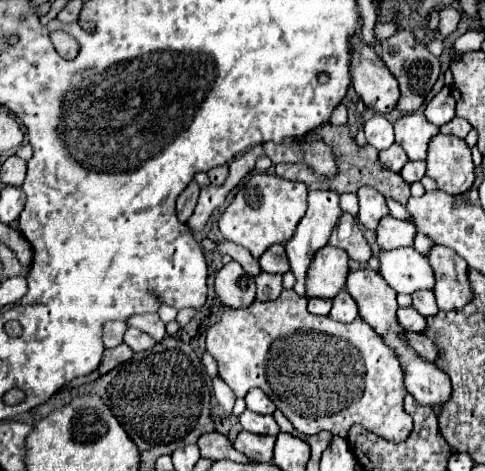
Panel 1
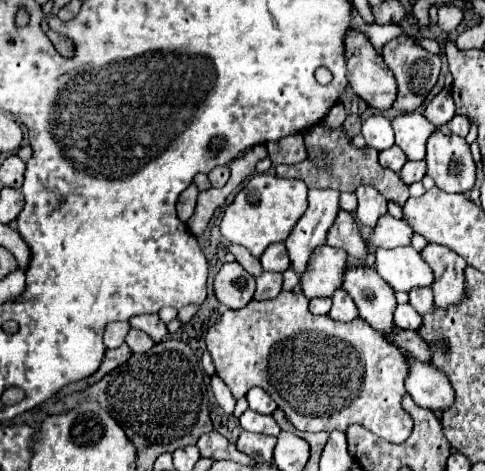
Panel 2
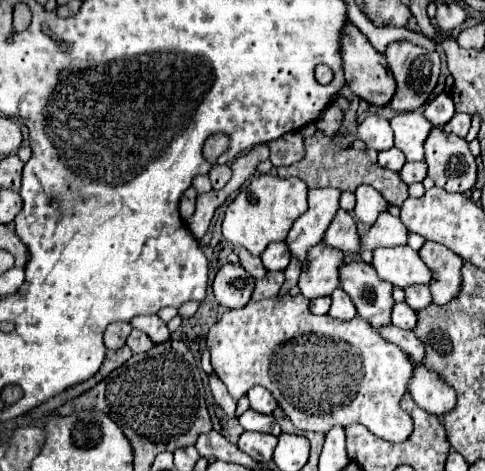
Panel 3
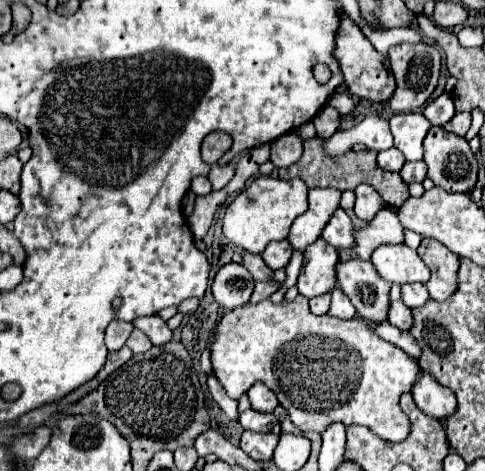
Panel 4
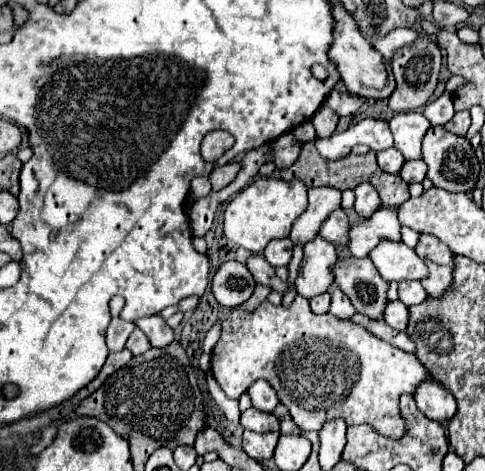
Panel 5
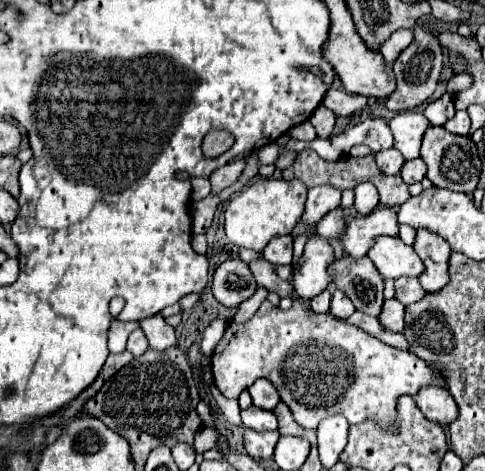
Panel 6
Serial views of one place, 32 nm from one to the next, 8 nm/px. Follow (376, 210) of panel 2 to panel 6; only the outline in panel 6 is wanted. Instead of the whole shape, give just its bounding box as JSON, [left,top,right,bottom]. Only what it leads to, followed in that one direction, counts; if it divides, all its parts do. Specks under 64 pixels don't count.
[354,182,380,214]

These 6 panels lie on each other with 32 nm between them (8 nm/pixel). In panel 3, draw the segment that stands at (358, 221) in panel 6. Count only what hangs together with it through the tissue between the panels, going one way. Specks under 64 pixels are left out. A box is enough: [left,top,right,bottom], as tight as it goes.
[360,210,408,262]

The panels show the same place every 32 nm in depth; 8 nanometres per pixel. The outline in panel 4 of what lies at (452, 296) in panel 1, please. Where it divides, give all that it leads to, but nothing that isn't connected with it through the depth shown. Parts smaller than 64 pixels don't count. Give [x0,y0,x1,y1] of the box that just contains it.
[418,238,458,302]

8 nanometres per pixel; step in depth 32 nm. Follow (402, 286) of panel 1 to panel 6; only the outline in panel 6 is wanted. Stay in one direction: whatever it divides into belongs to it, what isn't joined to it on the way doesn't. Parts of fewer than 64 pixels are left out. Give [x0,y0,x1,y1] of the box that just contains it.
[368,236,424,280]

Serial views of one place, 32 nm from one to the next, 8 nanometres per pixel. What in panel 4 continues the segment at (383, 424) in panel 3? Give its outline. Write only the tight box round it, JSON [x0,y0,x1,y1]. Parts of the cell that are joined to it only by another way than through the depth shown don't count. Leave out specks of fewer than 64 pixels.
[212,296,422,442]

